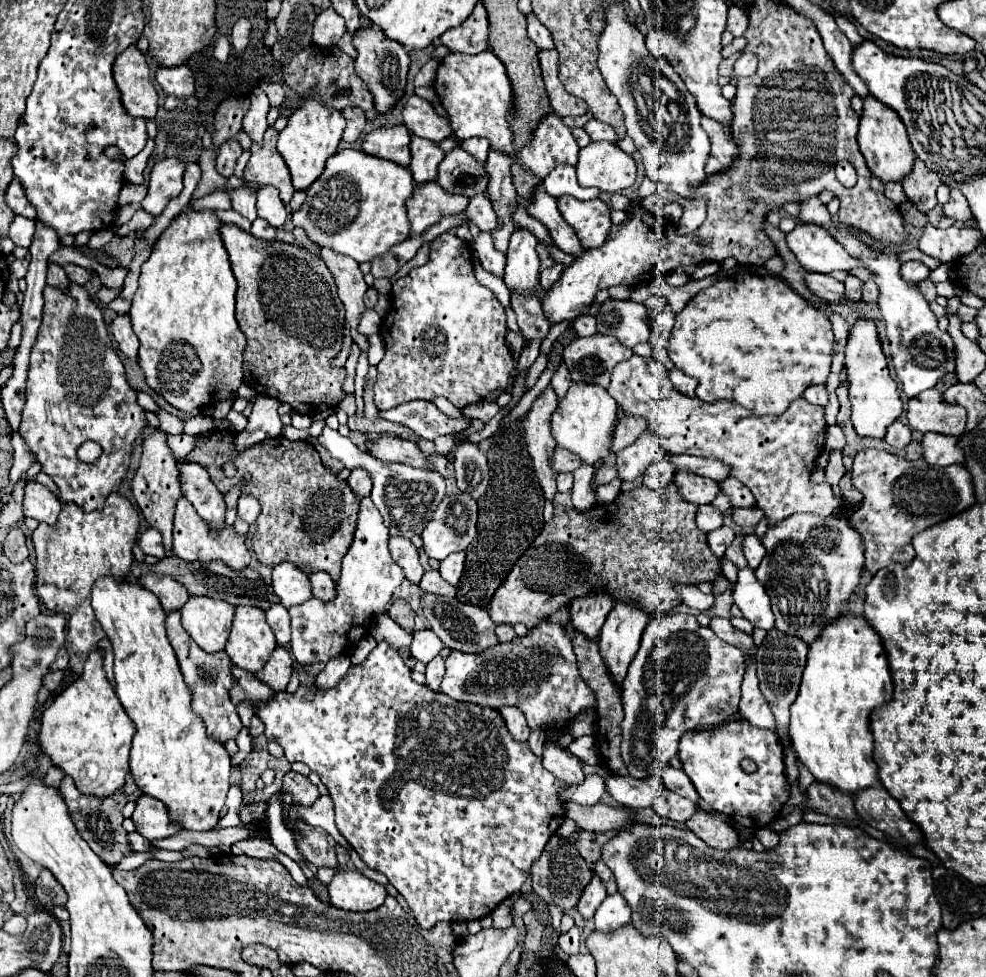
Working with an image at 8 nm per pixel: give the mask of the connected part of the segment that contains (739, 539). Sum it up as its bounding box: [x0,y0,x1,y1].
[725,531,751,567]

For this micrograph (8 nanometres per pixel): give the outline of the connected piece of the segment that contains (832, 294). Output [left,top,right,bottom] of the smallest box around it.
[805,273,845,303]

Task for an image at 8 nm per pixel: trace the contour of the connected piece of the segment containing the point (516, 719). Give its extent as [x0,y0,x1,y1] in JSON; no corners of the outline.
[499,707,529,741]

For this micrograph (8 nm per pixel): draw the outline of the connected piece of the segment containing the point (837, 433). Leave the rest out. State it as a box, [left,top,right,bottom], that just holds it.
[824,425,846,451]

